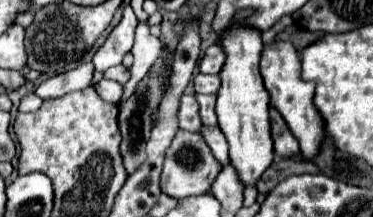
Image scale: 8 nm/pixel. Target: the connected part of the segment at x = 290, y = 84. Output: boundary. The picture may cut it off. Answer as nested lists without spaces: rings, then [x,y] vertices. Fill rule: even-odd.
[[[272,41],[272,43],[264,45],[262,59],[260,59],[260,73],[264,77],[264,85],[270,93],[270,103],[282,113],[290,131],[298,139],[302,157],[312,159],[312,155],[316,155],[316,151],[320,149],[320,141],[324,139],[324,127],[322,127],[324,123],[312,103],[314,83],[306,83],[300,79],[300,57],[298,57],[294,45],[290,41]]]

